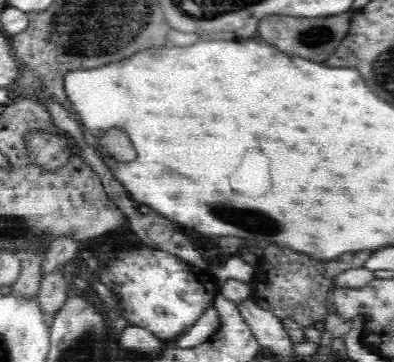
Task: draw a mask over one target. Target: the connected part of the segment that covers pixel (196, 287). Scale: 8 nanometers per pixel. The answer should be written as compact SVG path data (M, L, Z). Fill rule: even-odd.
M137 247L129 249L129 255L125 251L113 253L99 279L119 297L119 317L123 316L128 325L149 330L160 340L169 341L193 327L219 293L219 287L213 287L213 283L205 287L205 283L197 281L193 267L159 248Z

